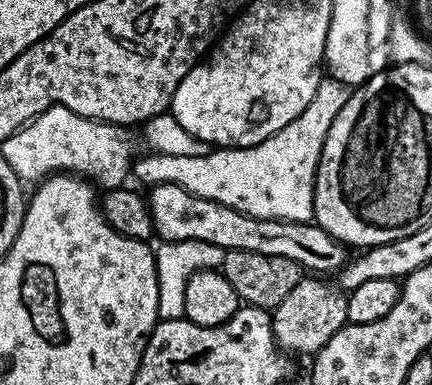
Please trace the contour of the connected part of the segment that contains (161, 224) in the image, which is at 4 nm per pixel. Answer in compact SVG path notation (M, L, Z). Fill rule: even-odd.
M153 184L146 199L150 206L155 235L164 242L210 242L224 252L254 250L254 254L274 254L278 258L291 258L312 274L338 272L348 260L345 245L333 239L314 222L286 222L285 220L259 220L242 214L230 206L222 206L210 198L198 198L180 184Z

